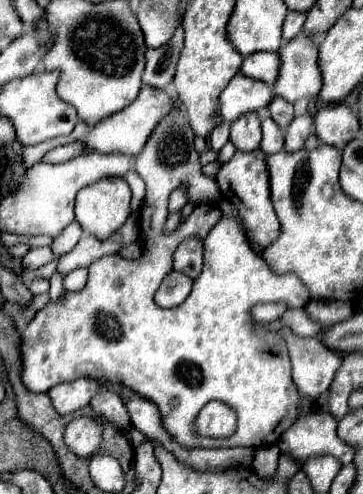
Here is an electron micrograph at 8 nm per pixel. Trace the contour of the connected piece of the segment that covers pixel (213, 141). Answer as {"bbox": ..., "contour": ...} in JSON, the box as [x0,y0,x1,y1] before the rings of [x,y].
{"bbox":[208,122,230,152],"contour":[[[228,122],[226,124],[220,124],[218,128],[214,128],[212,134],[210,134],[208,148],[214,150],[214,152],[220,152],[220,148],[228,142],[228,134],[230,134],[230,124]]]}

